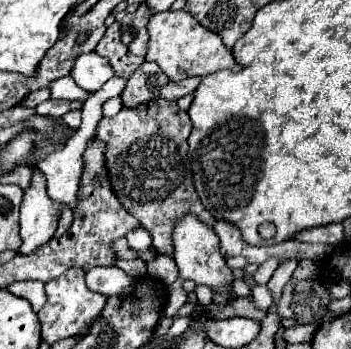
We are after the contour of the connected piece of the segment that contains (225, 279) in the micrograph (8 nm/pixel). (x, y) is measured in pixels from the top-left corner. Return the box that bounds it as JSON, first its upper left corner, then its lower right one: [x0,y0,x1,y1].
[172,215,234,293]

